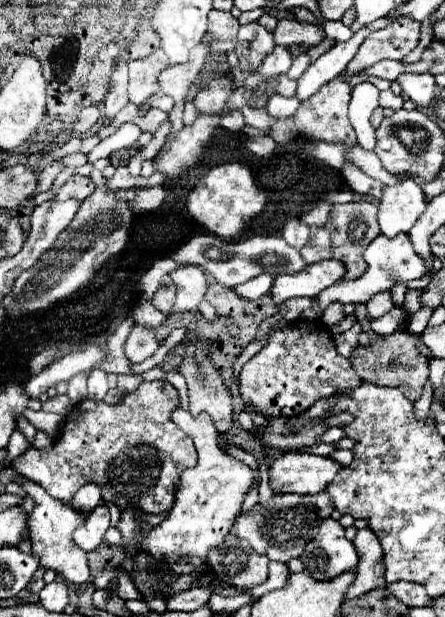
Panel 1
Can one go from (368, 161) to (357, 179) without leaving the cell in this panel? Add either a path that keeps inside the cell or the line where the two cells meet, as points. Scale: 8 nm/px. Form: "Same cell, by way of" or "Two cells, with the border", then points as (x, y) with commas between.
Two cells, with the border (347, 158), (350, 159), (350, 161), (353, 164), (356, 164), (361, 170), (364, 170), (365, 174), (372, 176), (375, 180), (382, 182), (384, 185)

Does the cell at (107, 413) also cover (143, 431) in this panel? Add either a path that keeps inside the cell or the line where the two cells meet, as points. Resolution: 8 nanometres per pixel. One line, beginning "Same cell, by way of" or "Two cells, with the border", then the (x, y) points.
Same cell, by way of (129, 426)

